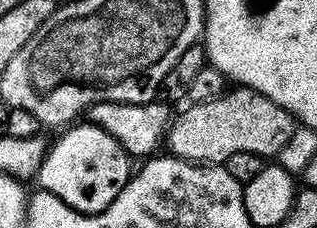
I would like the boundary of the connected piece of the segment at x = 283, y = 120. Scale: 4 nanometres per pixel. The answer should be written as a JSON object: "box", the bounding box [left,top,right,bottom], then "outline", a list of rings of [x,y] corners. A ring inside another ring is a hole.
{"box":[164,86,295,166],"outline":[[[244,86],[234,87],[211,102],[190,103],[188,107],[172,117],[164,143],[168,155],[194,164],[221,166],[231,154],[240,153],[276,157],[287,146],[287,138],[291,138],[295,127],[293,116],[283,106]]]}

